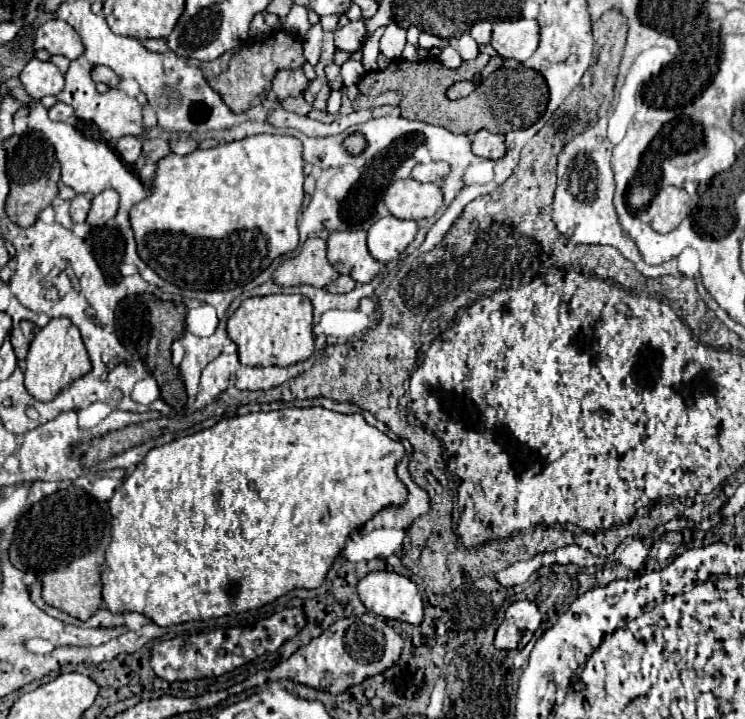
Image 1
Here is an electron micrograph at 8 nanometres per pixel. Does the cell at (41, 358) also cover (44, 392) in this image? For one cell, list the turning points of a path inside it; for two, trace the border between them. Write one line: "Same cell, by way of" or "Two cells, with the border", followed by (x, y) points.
Same cell, by way of (41, 392)

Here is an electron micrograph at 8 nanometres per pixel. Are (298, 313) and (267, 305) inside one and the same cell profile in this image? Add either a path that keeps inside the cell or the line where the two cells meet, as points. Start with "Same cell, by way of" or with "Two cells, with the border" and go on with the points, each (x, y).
Same cell, by way of (281, 310)

